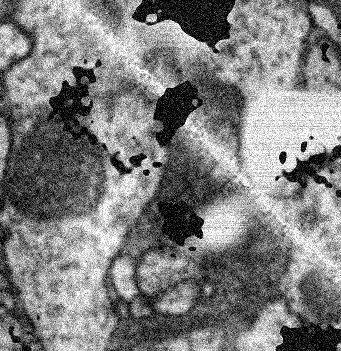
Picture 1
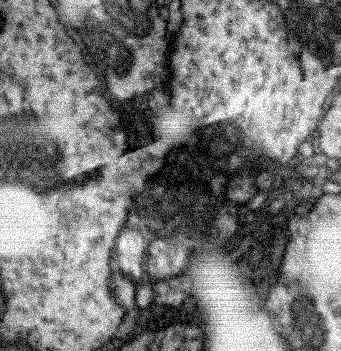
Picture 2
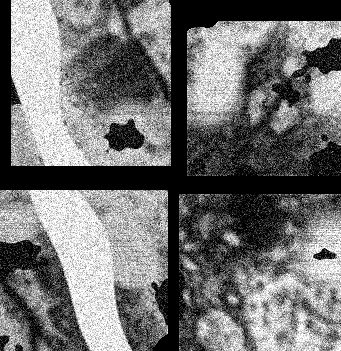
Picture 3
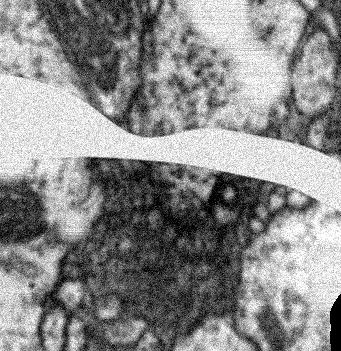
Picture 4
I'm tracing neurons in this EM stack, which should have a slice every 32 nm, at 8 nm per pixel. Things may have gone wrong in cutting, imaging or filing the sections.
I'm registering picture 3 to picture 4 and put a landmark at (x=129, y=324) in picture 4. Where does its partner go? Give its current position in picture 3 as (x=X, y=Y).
(x=259, y=117)

